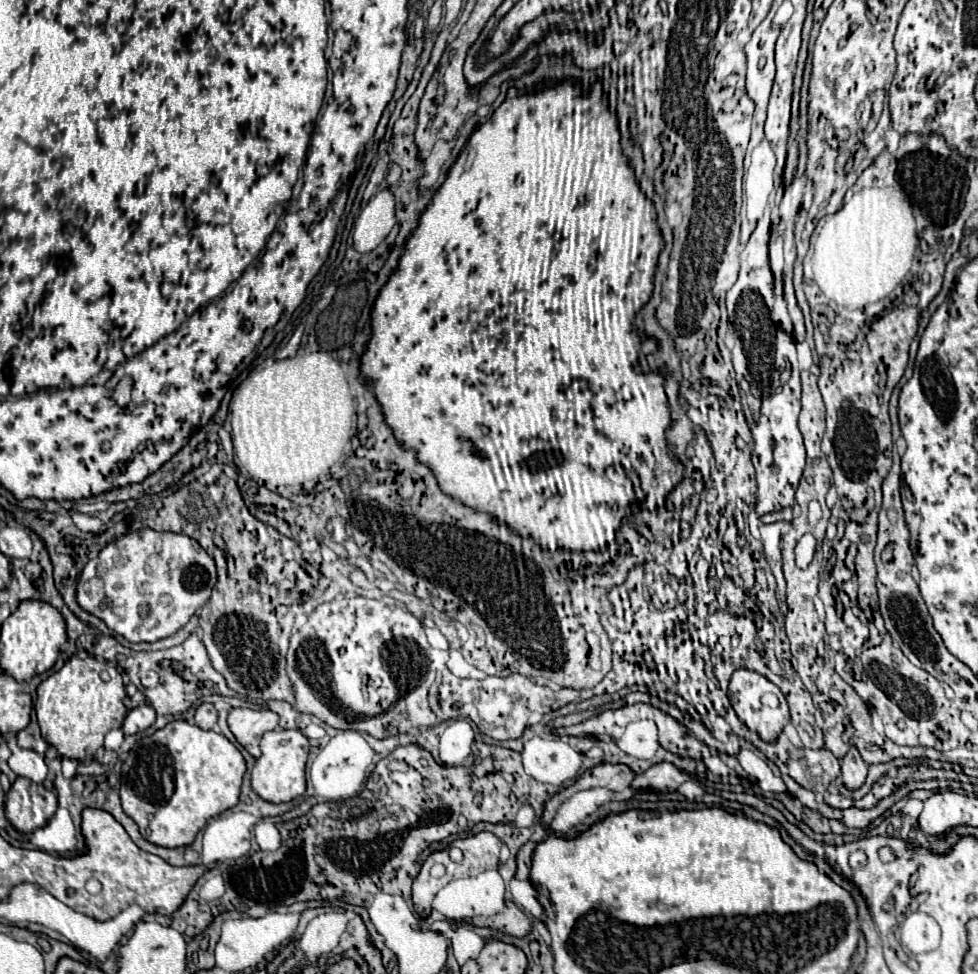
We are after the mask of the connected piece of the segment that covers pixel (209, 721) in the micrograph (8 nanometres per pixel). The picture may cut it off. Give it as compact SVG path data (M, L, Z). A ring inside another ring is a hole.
M202 703L196 713L194 713L194 721L200 729L214 729L216 727L216 721L218 721L218 711L214 709L212 703Z

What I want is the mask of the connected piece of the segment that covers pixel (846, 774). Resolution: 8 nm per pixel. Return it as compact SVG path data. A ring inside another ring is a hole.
M850 747L850 751L840 759L840 765L842 765L842 779L844 779L844 785L848 789L858 789L864 779L866 779L866 773L868 773L868 765L864 763L864 759L860 757L858 749Z

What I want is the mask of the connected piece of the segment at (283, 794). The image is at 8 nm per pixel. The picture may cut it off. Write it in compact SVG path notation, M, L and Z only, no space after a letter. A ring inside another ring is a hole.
M272 729L270 733L262 735L260 741L262 755L256 759L256 765L252 769L252 789L266 801L280 803L290 801L294 797L304 795L306 791L306 779L304 779L304 767L308 759L308 739L298 729Z

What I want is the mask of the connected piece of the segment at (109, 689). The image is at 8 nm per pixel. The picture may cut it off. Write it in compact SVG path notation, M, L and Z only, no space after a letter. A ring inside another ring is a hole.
M72 657L64 663L64 667L50 677L46 677L38 685L38 701L36 701L36 715L42 729L42 737L56 747L62 757L70 759L92 759L98 747L104 743L104 735L112 727L120 727L126 717L126 689L122 683L120 689L120 673L110 667L106 661L98 661L96 657L80 659ZM102 671L110 673L110 681L100 677Z

